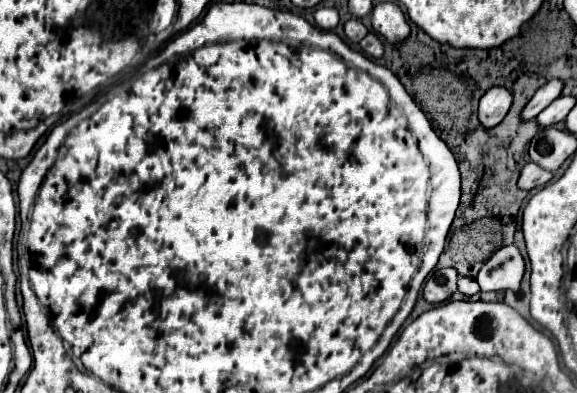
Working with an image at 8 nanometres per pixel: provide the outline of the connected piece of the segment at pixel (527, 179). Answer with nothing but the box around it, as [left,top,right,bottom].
[518,162,552,190]

